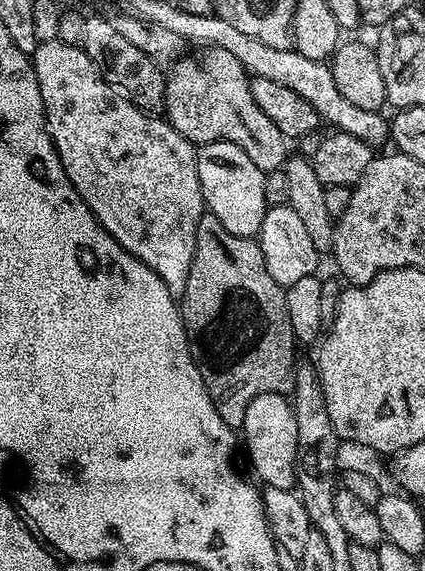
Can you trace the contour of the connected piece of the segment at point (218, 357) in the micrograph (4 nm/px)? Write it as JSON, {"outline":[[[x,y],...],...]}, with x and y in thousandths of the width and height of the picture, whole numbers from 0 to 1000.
{"outline":[[[475,375],[459,408],[459,443],[449,457],[449,478],[440,485],[440,506],[431,506],[431,513],[421,518],[421,536],[426,539],[426,559],[435,564],[435,581],[445,592],[445,615],[452,618],[459,639],[487,674],[487,688],[496,695],[515,730],[525,730],[525,737],[536,748],[551,751],[574,750],[581,709],[591,709],[591,702],[600,702],[600,695],[609,695],[619,688],[678,694],[689,685],[692,648],[704,636],[704,627],[699,627],[704,602],[689,592],[685,555],[675,555],[671,503],[652,497],[628,475],[628,464],[621,462],[619,443],[602,417],[553,415],[544,408],[534,408],[525,401],[525,394],[515,394],[515,387],[504,377]]]}

